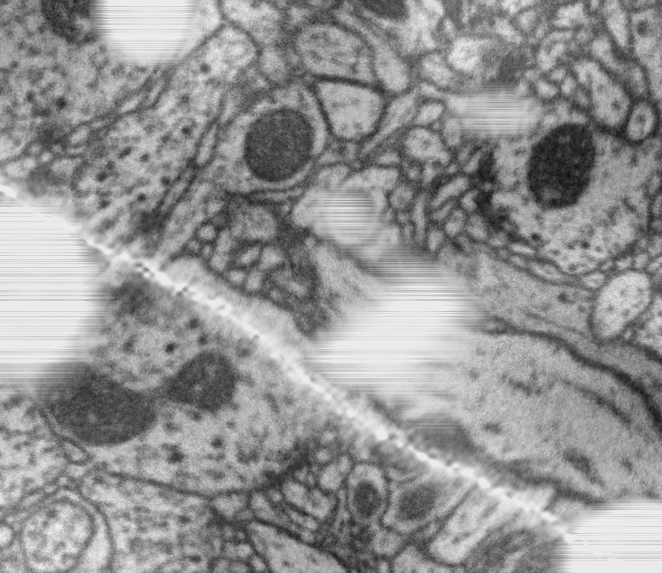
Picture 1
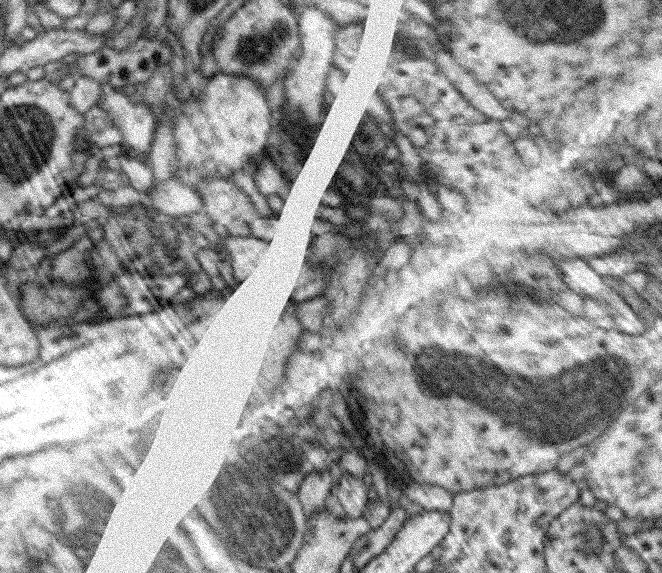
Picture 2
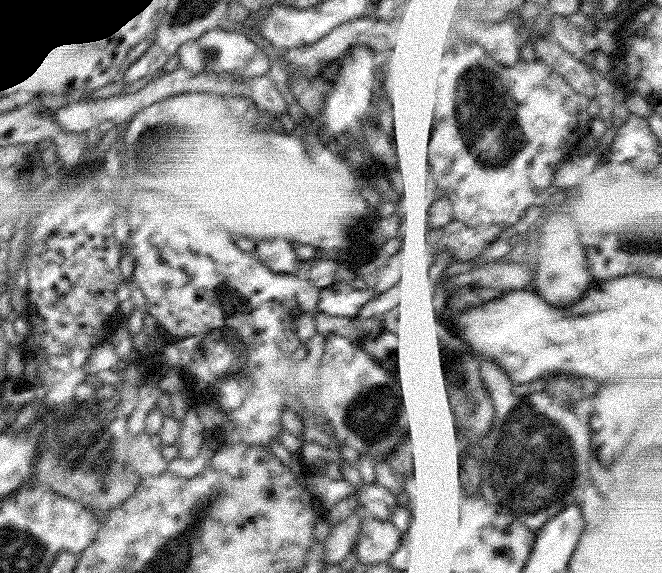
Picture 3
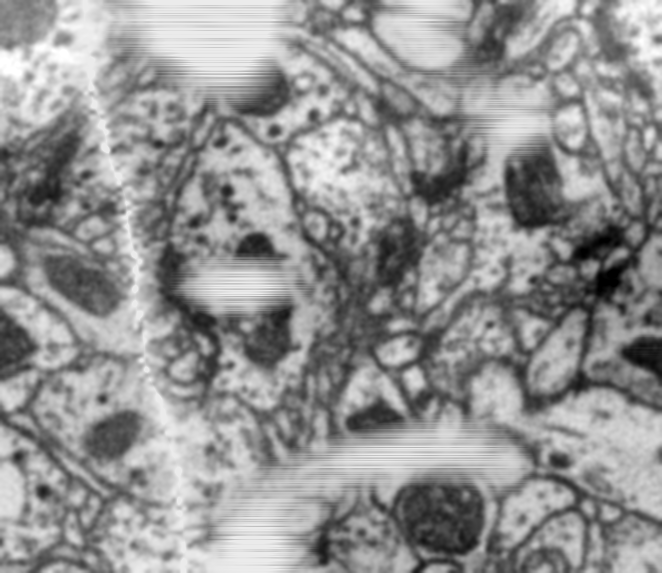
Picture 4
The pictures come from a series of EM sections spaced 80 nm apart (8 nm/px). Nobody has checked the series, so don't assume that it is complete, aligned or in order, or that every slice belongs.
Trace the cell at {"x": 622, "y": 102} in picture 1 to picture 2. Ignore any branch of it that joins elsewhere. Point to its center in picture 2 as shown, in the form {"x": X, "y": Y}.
{"x": 52, "y": 46}

